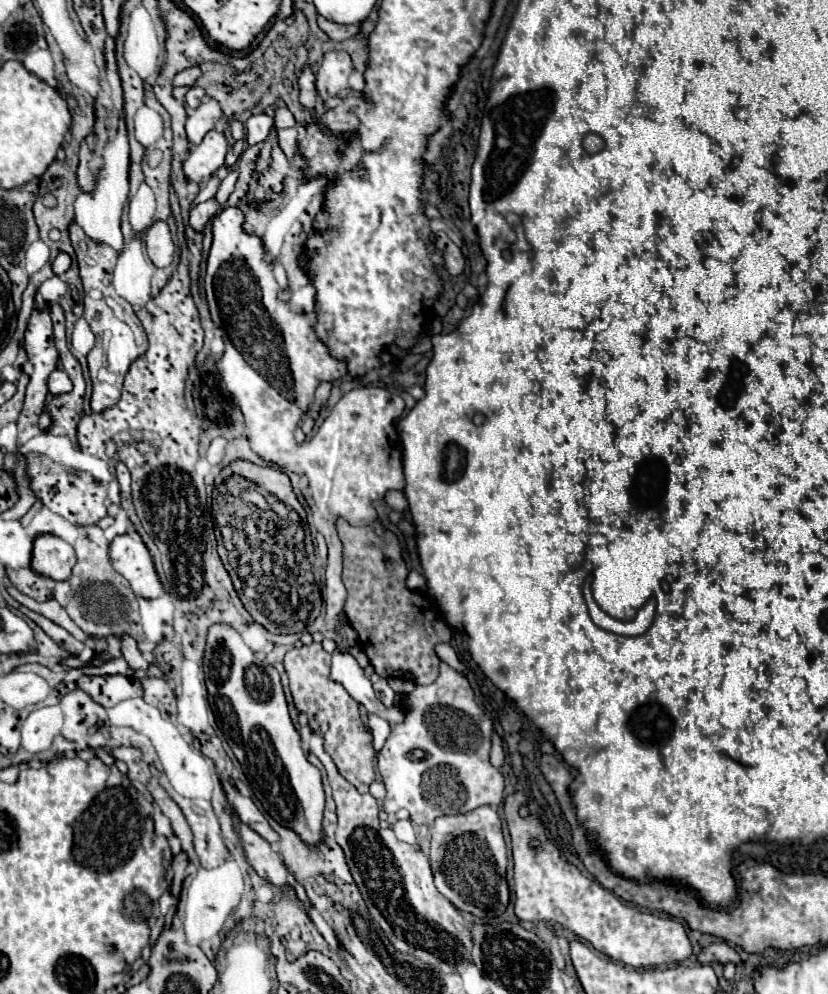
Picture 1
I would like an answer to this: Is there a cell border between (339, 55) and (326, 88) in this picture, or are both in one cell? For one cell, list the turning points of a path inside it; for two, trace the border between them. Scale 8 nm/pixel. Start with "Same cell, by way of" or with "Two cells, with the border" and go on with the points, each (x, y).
Same cell, by way of (323, 88)

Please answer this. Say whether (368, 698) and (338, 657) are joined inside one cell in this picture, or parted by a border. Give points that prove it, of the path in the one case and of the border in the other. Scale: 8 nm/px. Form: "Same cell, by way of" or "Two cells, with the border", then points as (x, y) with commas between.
Same cell, by way of (353, 678)

